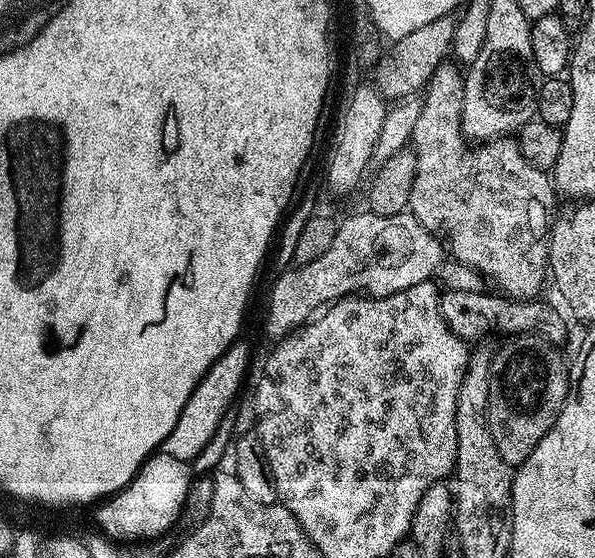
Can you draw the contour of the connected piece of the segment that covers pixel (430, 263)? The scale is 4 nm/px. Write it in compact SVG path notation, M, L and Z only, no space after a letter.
M368 210L357 212L343 219L337 225L335 242L331 242L320 258L307 262L302 268L294 267L293 272L285 272L273 284L269 292L269 313L265 316L265 332L269 336L284 338L297 331L302 324L309 323L315 314L326 306L343 300L347 296L364 294L370 298L390 296L399 290L407 290L419 282L436 277L437 267L441 264L443 244L432 232L428 232L408 211L390 216L380 216Z

